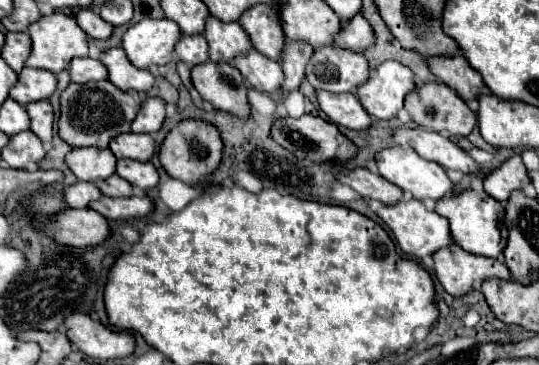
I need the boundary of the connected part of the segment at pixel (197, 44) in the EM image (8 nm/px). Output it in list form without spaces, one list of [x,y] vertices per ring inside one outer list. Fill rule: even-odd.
[[[182,35],[182,39],[176,45],[176,55],[180,61],[184,61],[188,67],[196,67],[202,63],[208,63],[208,45],[204,35]]]

